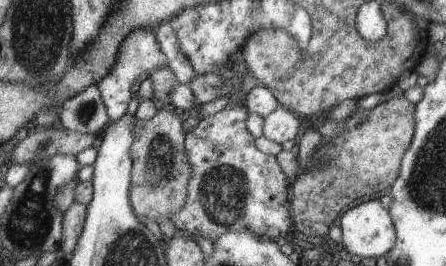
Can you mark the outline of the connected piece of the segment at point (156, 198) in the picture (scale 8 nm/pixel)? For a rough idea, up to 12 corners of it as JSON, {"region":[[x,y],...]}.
{"region":[[136,118],[129,202],[141,223],[184,205],[182,118]]}

